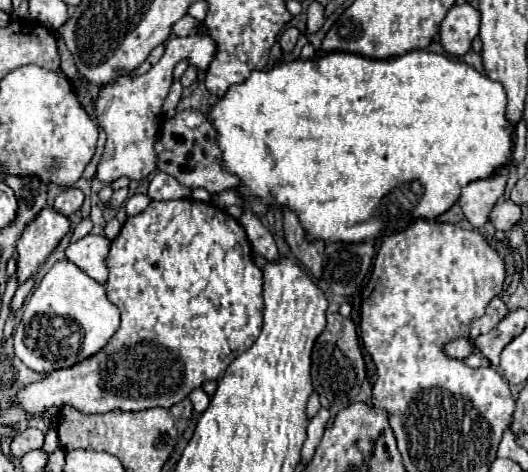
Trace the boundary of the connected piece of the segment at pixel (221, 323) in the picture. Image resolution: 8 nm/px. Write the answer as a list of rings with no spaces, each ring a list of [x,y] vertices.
[[[184,198],[184,200],[168,200],[168,202],[156,202],[152,200],[150,206],[140,212],[138,216],[128,218],[128,222],[122,226],[118,238],[112,242],[110,246],[110,254],[108,254],[108,270],[110,270],[110,278],[106,288],[108,300],[112,304],[118,306],[120,314],[122,314],[122,324],[118,328],[118,332],[112,336],[112,340],[92,358],[88,358],[88,362],[82,362],[80,366],[72,366],[68,370],[54,370],[52,374],[46,374],[44,380],[34,382],[30,386],[26,386],[24,390],[20,390],[18,394],[18,406],[24,408],[30,414],[40,414],[50,406],[72,406],[84,414],[104,414],[104,412],[112,412],[112,410],[146,410],[146,408],[154,408],[154,406],[164,406],[170,408],[176,402],[180,402],[182,398],[186,398],[194,388],[202,386],[208,380],[218,380],[220,374],[224,374],[224,370],[228,368],[228,362],[232,362],[232,358],[240,356],[244,350],[248,350],[248,346],[252,346],[252,342],[258,338],[260,330],[262,330],[262,310],[264,310],[264,302],[262,302],[262,270],[258,266],[254,266],[252,262],[252,248],[250,242],[246,238],[244,228],[238,224],[236,218],[232,218],[230,214],[226,214],[224,210],[220,210],[218,206],[210,204],[210,202],[196,202],[192,198]]]

